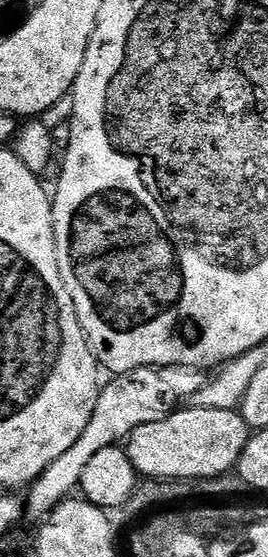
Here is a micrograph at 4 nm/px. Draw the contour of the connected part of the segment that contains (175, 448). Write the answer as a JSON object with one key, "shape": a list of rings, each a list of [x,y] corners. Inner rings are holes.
{"shape":[[[193,406],[178,409],[177,413],[159,420],[155,424],[143,424],[127,440],[127,453],[133,461],[138,475],[149,480],[163,478],[218,478],[220,474],[230,473],[241,458],[243,448],[251,437],[251,427],[237,410],[216,410]]]}

